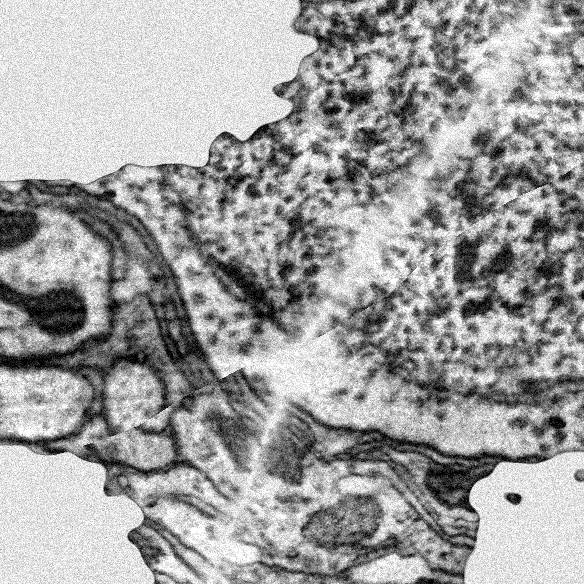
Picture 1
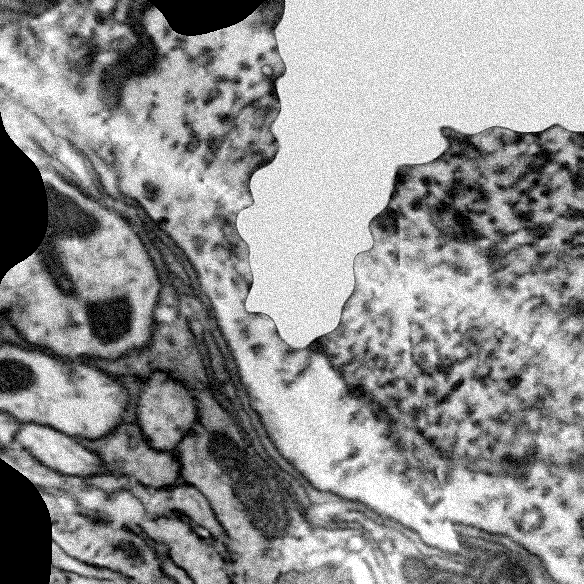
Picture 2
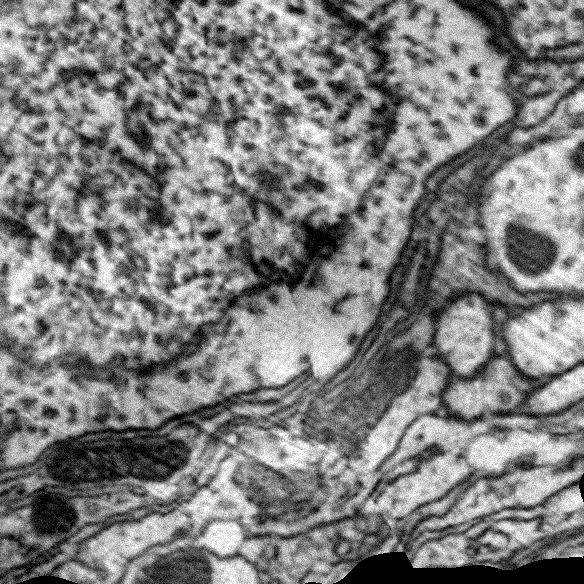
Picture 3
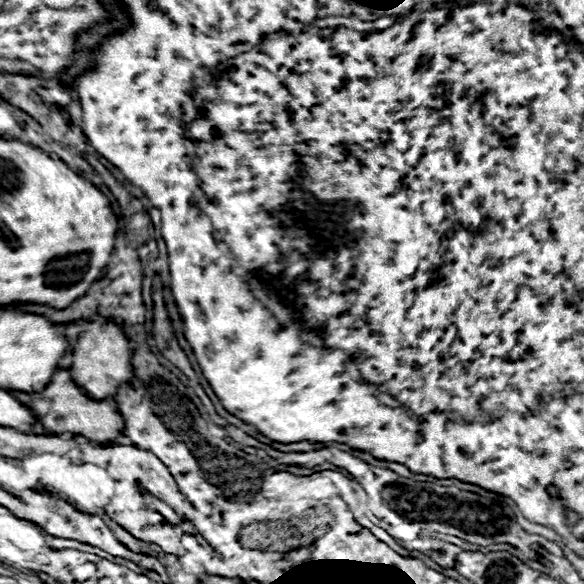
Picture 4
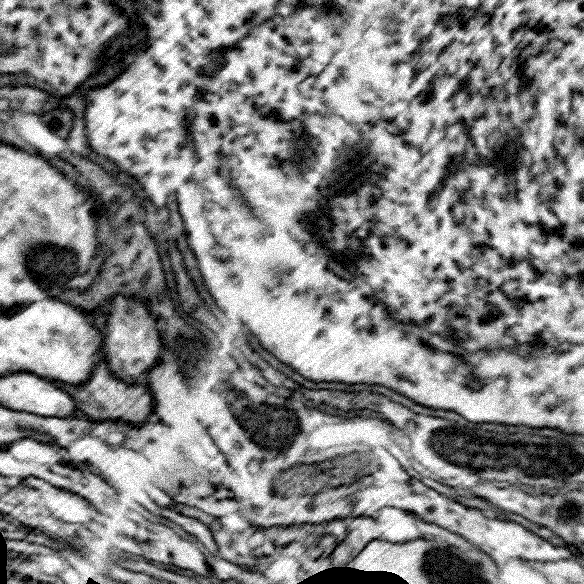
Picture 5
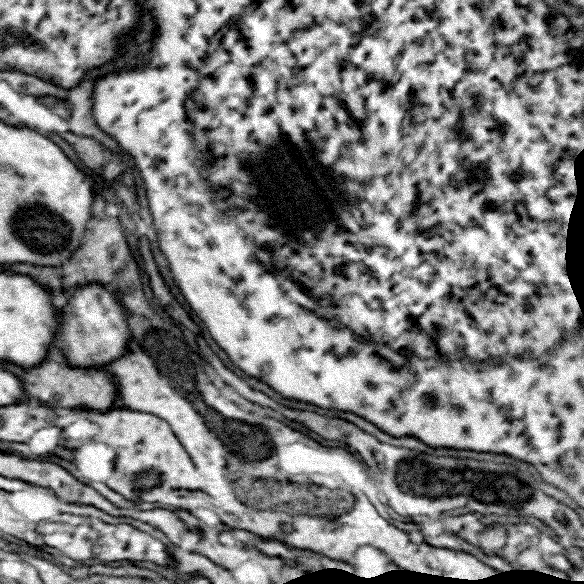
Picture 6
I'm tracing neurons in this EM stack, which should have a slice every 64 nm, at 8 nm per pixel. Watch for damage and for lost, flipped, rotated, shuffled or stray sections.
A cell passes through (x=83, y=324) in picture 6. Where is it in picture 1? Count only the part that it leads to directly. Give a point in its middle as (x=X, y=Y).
(x=134, y=396)

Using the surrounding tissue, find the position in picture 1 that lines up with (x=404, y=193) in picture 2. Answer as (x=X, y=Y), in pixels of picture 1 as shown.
(x=369, y=180)

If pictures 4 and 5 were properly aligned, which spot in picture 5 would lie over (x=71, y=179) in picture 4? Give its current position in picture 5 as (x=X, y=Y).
(x=52, y=179)

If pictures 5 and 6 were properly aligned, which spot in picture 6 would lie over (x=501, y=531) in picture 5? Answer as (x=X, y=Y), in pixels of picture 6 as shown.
(x=460, y=563)

